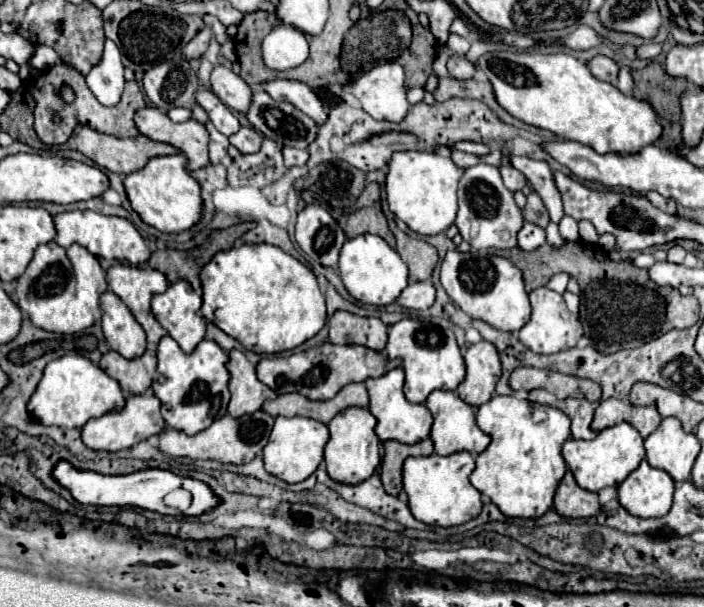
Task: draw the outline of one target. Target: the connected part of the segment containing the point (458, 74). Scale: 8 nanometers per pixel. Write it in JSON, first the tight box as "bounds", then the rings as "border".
{"bounds":[447,56,475,80],"border":[[[451,56],[447,62],[447,70],[449,70],[449,76],[455,80],[467,80],[467,78],[473,78],[475,74],[475,66],[465,56]]]}

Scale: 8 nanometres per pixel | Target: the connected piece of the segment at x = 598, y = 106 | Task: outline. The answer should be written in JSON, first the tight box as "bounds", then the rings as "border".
{"bounds":[477,50,661,154],"border":[[[497,50],[497,52],[483,54],[477,62],[477,68],[487,74],[495,90],[495,100],[513,118],[537,128],[545,128],[563,140],[575,140],[605,154],[605,152],[639,152],[643,146],[653,144],[661,136],[661,124],[657,122],[657,114],[649,106],[649,102],[637,100],[633,96],[625,96],[613,84],[593,78],[587,64],[579,62],[571,54]]]}

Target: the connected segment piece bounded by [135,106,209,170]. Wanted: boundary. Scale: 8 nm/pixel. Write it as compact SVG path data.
M145 106L143 110L135 112L135 124L143 136L179 148L189 160L189 170L199 170L209 164L209 132L197 120L191 118L175 124L155 106Z

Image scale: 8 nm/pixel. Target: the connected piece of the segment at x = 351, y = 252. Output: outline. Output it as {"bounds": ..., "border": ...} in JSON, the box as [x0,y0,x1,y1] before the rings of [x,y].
{"bounds":[339,234,407,306],"border":[[[361,234],[343,244],[339,254],[339,276],[355,300],[363,304],[387,306],[395,302],[407,286],[407,264],[383,238],[375,234]]]}

